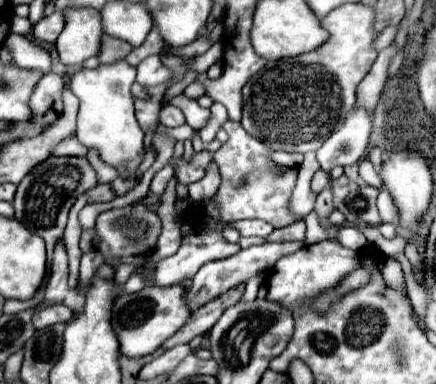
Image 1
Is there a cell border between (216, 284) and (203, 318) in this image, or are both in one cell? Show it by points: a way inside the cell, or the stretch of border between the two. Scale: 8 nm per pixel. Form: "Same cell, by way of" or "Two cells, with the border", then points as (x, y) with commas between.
Two cells, with the border (192, 313), (206, 306), (209, 302), (216, 300), (221, 294), (228, 292), (231, 288), (236, 288), (239, 284), (246, 283)

